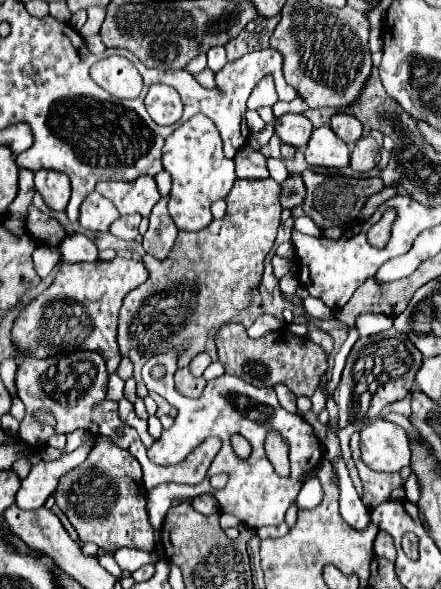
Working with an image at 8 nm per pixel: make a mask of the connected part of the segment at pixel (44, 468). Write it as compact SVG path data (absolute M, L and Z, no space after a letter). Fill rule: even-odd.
M88 437L84 441L84 445L78 447L76 451L72 451L70 455L66 455L54 463L40 461L38 465L34 465L30 475L26 479L22 479L22 487L16 493L16 505L20 509L40 509L46 503L46 499L54 493L58 479L66 471L70 471L70 467L78 467L80 463L84 463L84 459L92 451L94 443L96 443L96 437Z

